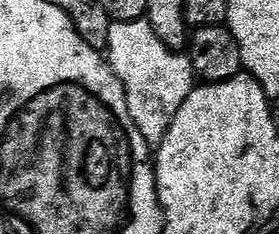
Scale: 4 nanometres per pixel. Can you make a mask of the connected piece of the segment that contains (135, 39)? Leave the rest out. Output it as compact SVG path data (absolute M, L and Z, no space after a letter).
M146 19L115 22L110 27L106 57L112 72L122 83L128 110L138 131L149 146L159 146L178 111L192 94L194 74L189 58L166 48Z

